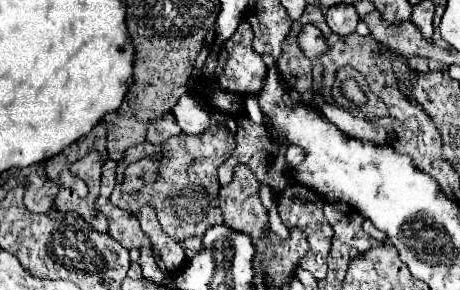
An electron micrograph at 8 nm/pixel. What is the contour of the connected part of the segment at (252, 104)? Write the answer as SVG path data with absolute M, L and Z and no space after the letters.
M257 93L245 97L245 110L247 114L250 114L250 120L258 124L263 122L263 114L259 108Z

